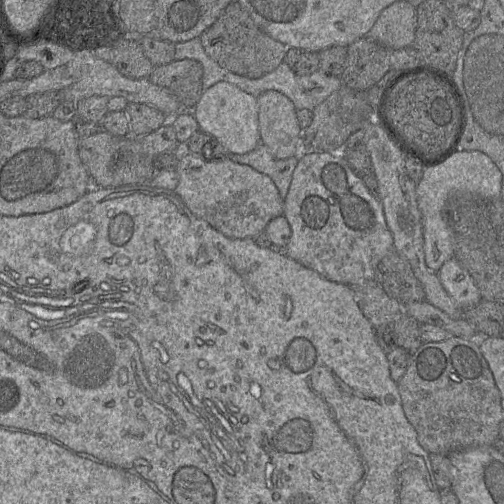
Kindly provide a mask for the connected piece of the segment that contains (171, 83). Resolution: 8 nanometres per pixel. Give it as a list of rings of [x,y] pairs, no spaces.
[[[191,59],[174,60],[155,66],[148,80],[155,85],[168,88],[186,111],[191,111],[204,92],[201,65]]]

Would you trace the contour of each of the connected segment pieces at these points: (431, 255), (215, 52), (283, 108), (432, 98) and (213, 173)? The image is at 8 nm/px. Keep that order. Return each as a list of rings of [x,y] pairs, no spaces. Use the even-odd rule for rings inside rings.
[[[456,151],[441,163],[423,167],[422,176],[416,183],[416,198],[423,224],[425,263],[431,271],[437,273],[444,262],[454,257],[453,234],[447,215],[451,200],[456,196],[499,199],[501,186],[499,169],[489,157],[478,151]]]
[[[232,1],[219,18],[200,36],[205,52],[220,67],[247,78],[259,78],[284,62],[287,47],[263,32],[236,1]]]
[[[266,91],[257,97],[260,145],[265,146],[276,159],[287,159],[301,153],[301,136],[293,103],[277,91]]]
[[[428,74],[402,79],[389,95],[383,121],[403,148],[421,161],[431,162],[449,148],[458,124],[458,109],[449,87]]]
[[[180,151],[175,170],[179,175],[179,183],[174,192],[197,218],[204,220],[228,238],[253,239],[265,231],[273,218],[283,215],[284,202],[274,182],[250,166],[235,163],[228,157],[208,161],[198,155]]]

